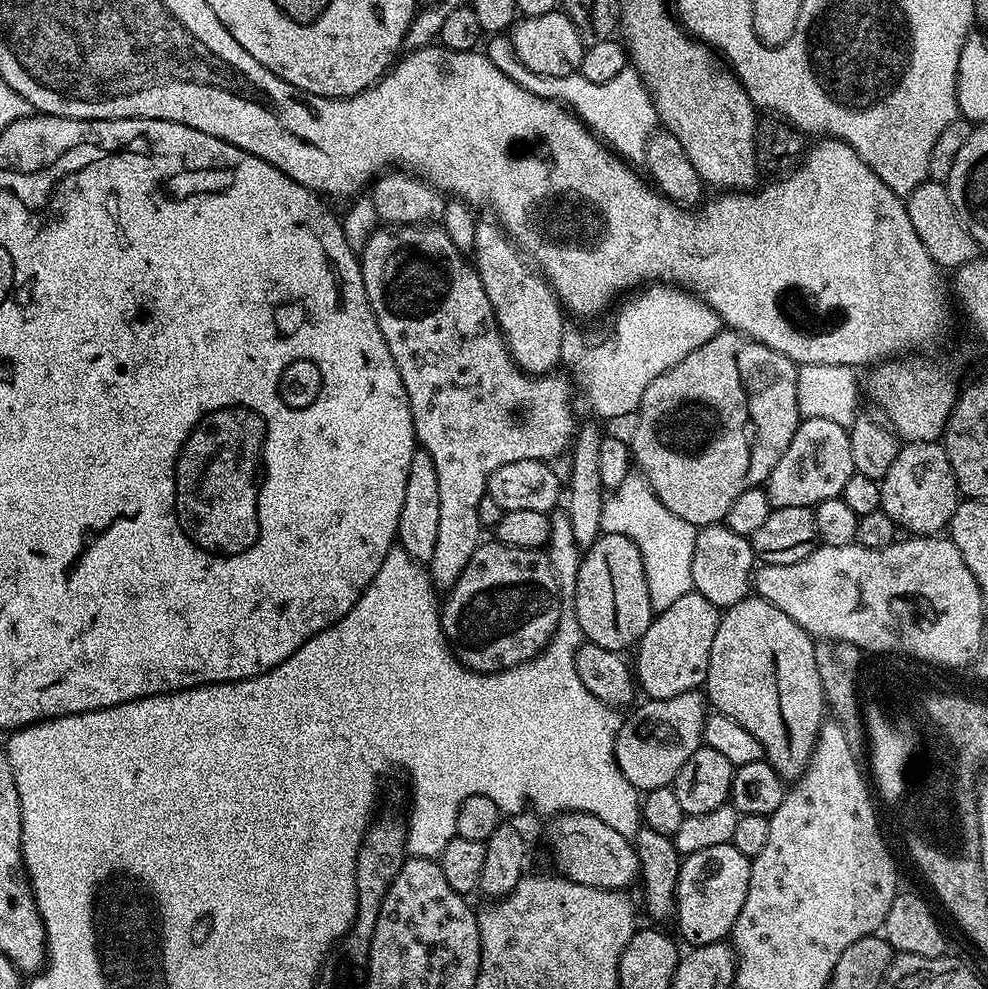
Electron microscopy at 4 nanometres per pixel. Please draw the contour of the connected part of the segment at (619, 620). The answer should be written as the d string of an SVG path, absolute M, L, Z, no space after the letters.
M604 532L583 553L580 569L576 572L576 588L571 589L574 598L574 610L578 614L578 626L582 630L585 641L597 644L606 650L623 653L624 648L631 649L639 645L652 625L653 610L650 606L650 586L646 586L646 570L642 566L642 554L626 534Z

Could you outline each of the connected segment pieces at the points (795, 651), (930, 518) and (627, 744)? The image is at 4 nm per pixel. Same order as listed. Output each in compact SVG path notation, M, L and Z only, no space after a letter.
M749 594L745 596L742 602L738 602L734 606L723 609L720 621L718 622L718 630L714 634L714 646L710 646L710 662L708 663L708 678L706 681L706 700L715 711L720 712L723 716L734 718L734 722L738 722L738 726L746 726L746 730L750 730L750 734L754 734L754 738L760 743L763 759L767 760L770 766L774 766L774 770L785 782L795 782L800 779L801 774L806 770L808 760L812 756L812 748L816 744L816 735L821 724L826 719L826 705L824 703L824 687L818 678L818 662L814 662L814 650L816 644L813 637L808 635L808 631L802 626L798 626L798 622L794 622L794 618L790 618L786 614L782 614L782 610L778 610L778 606L774 606L770 602L766 602L761 596Z
M930 440L908 442L901 447L894 466L886 470L880 481L880 507L905 533L934 536L943 533L952 523L958 503L958 489L950 458L943 443Z
M696 690L683 692L674 698L645 699L643 703L637 703L627 713L629 716L623 717L614 746L616 761L622 774L626 774L626 782L641 794L669 787L676 779L682 762L702 747L706 715L705 697Z

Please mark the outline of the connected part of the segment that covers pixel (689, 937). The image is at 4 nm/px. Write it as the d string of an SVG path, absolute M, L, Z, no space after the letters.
M732 843L710 846L681 859L674 924L680 927L679 939L684 939L685 945L718 944L731 933L742 910L742 902L746 902L751 869L750 857L741 854Z

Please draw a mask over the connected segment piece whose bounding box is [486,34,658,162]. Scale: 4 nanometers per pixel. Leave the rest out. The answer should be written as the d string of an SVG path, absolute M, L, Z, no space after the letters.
M496 34L489 40L492 41L489 42L488 48L486 44L486 54L490 62L494 62L494 66L498 66L502 74L506 74L506 78L518 82L522 90L530 90L530 94L541 96L543 100L562 101L563 106L579 116L585 126L596 133L618 157L628 162L643 161L647 142L657 131L658 121L656 107L652 105L652 96L635 68L624 68L622 74L618 74L618 78L610 78L610 82L605 84L595 84L581 79L580 92L568 92L564 96L565 78L534 74L534 70L526 70L526 66L522 66L522 62L514 54L514 46L507 35Z

